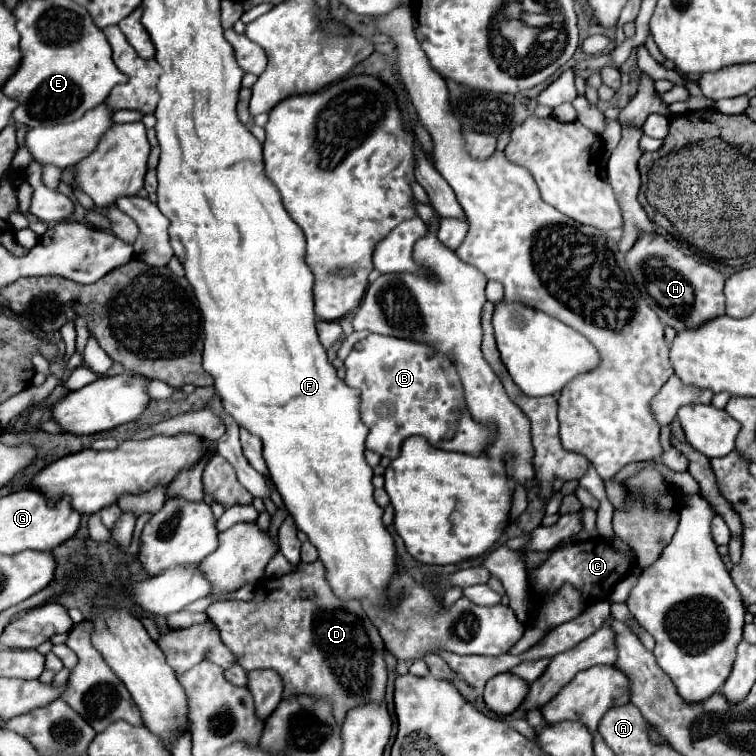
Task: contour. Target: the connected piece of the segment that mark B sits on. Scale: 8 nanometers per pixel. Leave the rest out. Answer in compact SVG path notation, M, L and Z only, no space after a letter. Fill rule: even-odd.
M369 334L353 346L345 360L345 370L345 384L361 392L359 412L369 428L365 440L367 450L393 460L399 456L401 442L419 434L425 436L431 446L477 456L483 454L491 442L491 428L471 420L465 408L455 366L445 354L431 350L431 346Z

